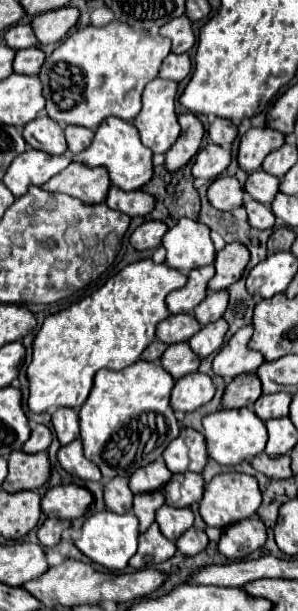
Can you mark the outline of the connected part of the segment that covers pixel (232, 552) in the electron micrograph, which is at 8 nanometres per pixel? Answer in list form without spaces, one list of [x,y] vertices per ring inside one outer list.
[[[243,519],[223,529],[219,539],[219,551],[227,559],[243,559],[255,549],[261,549],[267,541],[267,529],[261,519]]]

